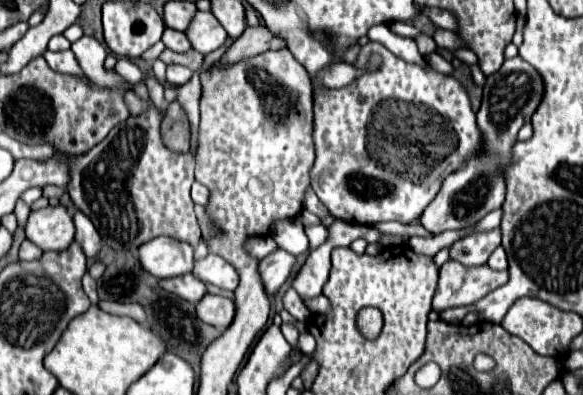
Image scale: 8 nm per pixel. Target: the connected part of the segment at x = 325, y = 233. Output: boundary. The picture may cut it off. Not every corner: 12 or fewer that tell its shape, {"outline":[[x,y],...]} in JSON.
{"outline":[[307,226],[311,250],[327,242],[329,230],[325,226]]}

